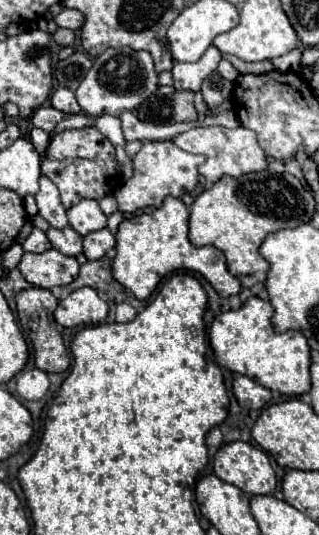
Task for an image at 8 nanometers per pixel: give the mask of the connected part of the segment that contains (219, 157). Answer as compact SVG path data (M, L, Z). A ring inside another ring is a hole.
M192 127L180 135L176 135L174 145L188 153L200 153L206 157L206 163L198 167L200 175L204 175L210 183L216 183L224 175L240 177L244 173L252 171L264 171L266 169L266 155L258 145L256 133L246 129L246 127L236 127L236 129L226 129L226 127Z

